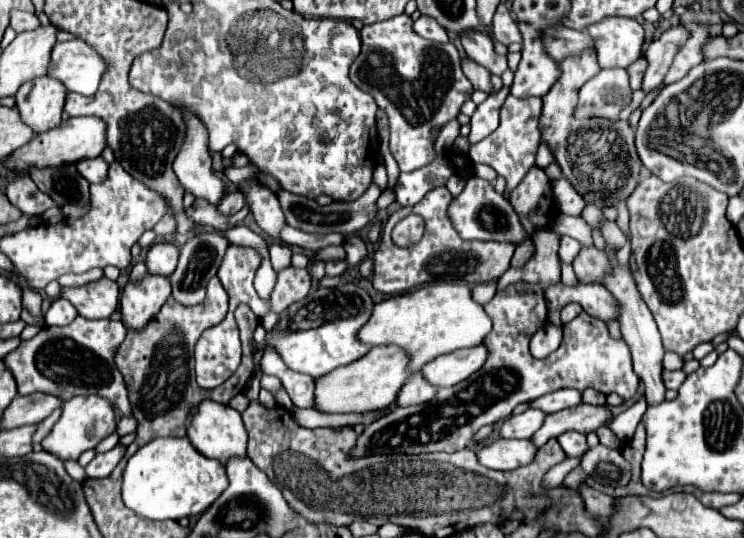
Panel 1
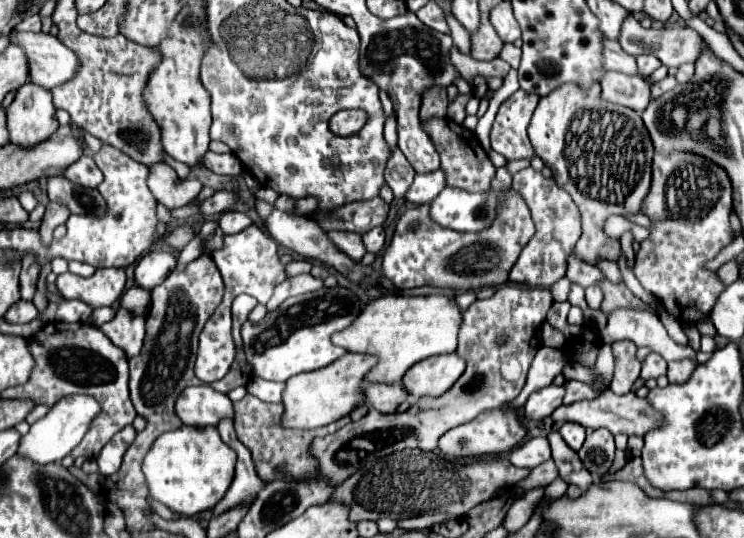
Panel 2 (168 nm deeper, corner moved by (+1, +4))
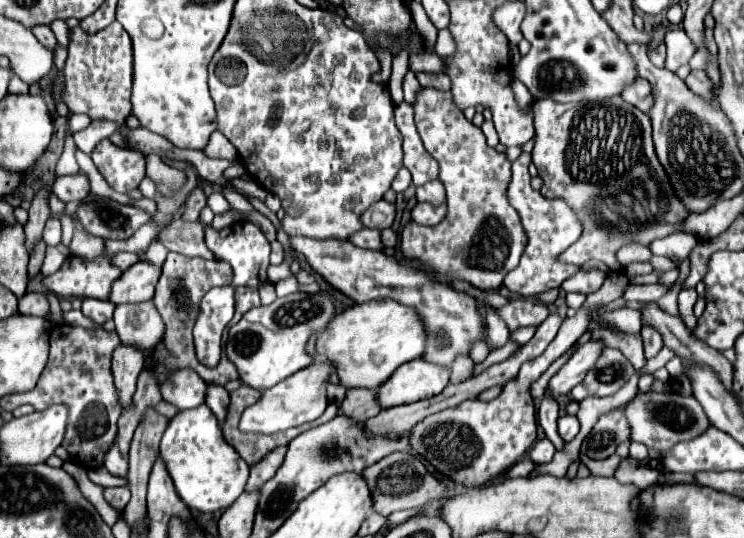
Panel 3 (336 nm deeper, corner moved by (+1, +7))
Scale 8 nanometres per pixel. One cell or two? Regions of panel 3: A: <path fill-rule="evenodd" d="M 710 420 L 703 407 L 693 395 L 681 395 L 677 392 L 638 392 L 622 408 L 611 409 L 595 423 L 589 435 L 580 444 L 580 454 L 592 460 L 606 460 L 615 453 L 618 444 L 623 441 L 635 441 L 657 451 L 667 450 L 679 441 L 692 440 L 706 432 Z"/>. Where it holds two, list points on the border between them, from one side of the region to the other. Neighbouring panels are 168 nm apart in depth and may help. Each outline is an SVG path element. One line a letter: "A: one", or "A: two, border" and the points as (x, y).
A: two, border (621, 408), (620, 410), (626, 419), (630, 440)

